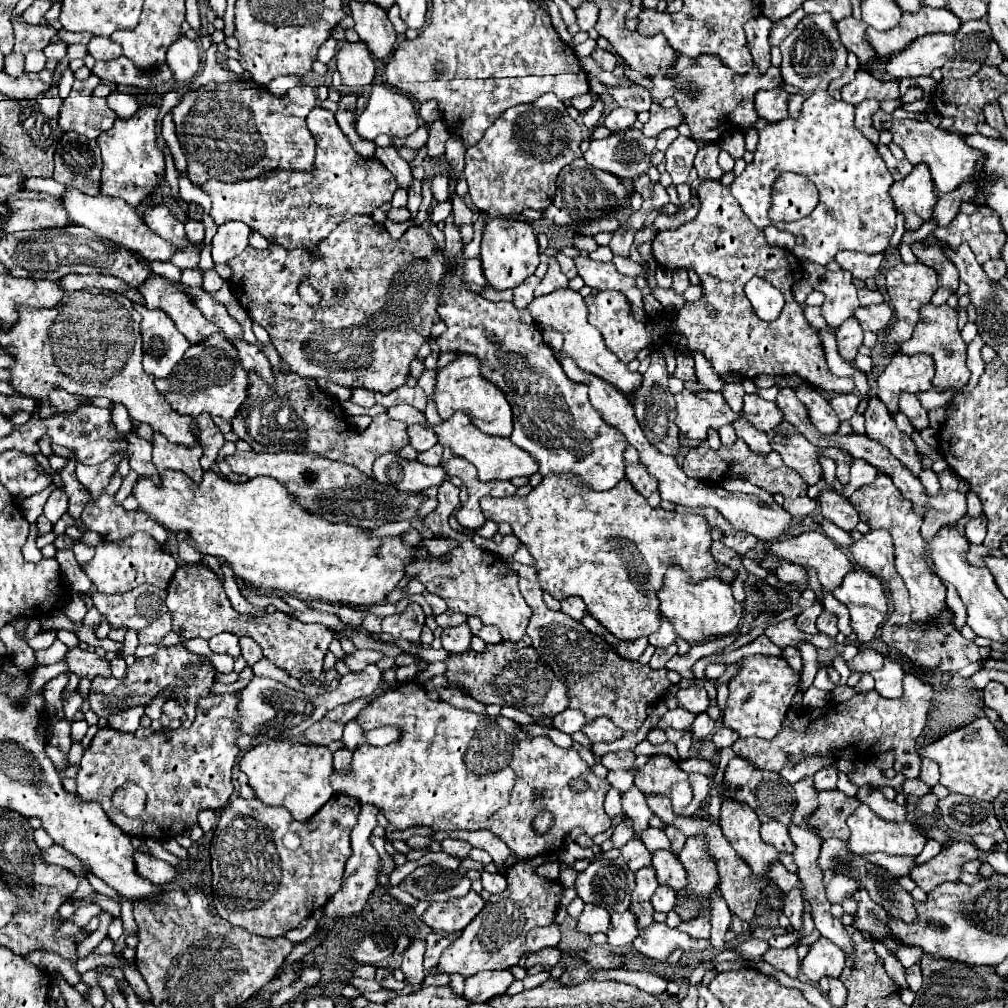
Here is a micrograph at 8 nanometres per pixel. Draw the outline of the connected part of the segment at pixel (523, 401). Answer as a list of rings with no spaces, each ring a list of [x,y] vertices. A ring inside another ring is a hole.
[[[453,271],[443,279],[443,295],[439,299],[437,313],[441,321],[445,321],[447,325],[447,331],[437,339],[439,349],[469,353],[481,361],[483,377],[487,377],[499,389],[503,389],[507,401],[513,407],[515,429],[511,441],[523,451],[527,451],[531,457],[535,457],[541,475],[575,473],[587,479],[593,485],[593,489],[599,491],[615,487],[625,477],[623,453],[627,449],[627,441],[623,441],[623,433],[619,433],[619,429],[611,429],[611,425],[607,425],[607,421],[599,417],[599,411],[587,399],[587,385],[567,379],[527,309],[515,309],[513,303],[491,303],[481,295],[467,291],[465,283],[461,283]]]

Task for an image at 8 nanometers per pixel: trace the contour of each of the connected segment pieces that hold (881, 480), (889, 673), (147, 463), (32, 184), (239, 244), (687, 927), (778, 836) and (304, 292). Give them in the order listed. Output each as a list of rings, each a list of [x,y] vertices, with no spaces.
[[[883,471],[877,473],[875,481],[871,485],[863,485],[859,487],[851,499],[849,499],[855,509],[861,515],[861,521],[869,523],[871,529],[887,529],[893,535],[893,543],[895,543],[895,567],[897,573],[903,577],[907,589],[909,589],[909,597],[911,597],[911,607],[913,607],[913,621],[915,623],[927,623],[931,619],[937,617],[937,613],[945,607],[945,585],[941,579],[937,579],[927,563],[925,563],[925,549],[923,549],[923,539],[921,539],[921,523],[923,519],[913,511],[911,501],[903,499],[899,495],[899,489],[893,485],[891,477],[885,475]]]
[[[885,659],[883,669],[875,671],[871,675],[875,677],[875,691],[881,693],[883,697],[895,699],[895,697],[903,695],[903,677],[905,677],[905,671],[903,671],[903,667],[899,663],[895,663],[891,659]]]
[[[135,431],[127,433],[125,435],[125,441],[127,441],[127,455],[129,455],[129,465],[131,469],[139,475],[139,477],[151,477],[155,483],[159,481],[157,477],[157,469],[151,461],[151,443],[137,437]]]
[[[25,179],[23,189],[27,189],[27,191],[47,191],[49,195],[59,197],[59,195],[63,195],[65,185],[57,183],[55,179]]]
[[[229,221],[217,229],[217,235],[211,241],[213,249],[213,261],[215,263],[227,263],[229,259],[237,257],[247,245],[251,229],[243,225],[241,221]]]
[[[707,909],[707,913],[701,913],[699,917],[693,917],[691,921],[683,921],[683,925],[679,925],[679,929],[689,933],[691,937],[709,937],[711,909]]]
[[[769,821],[761,825],[761,837],[767,845],[775,847],[779,853],[793,853],[793,843],[789,839],[787,827],[779,821]]]
[[[307,281],[301,283],[299,293],[301,293],[301,297],[303,297],[305,303],[309,303],[309,305],[317,305],[317,303],[319,303],[319,293],[317,293],[317,291],[307,283]]]

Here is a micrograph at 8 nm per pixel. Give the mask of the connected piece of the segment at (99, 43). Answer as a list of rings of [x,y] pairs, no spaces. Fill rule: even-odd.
[[[93,37],[89,41],[87,49],[95,61],[111,61],[121,55],[121,45],[111,41],[109,37]]]

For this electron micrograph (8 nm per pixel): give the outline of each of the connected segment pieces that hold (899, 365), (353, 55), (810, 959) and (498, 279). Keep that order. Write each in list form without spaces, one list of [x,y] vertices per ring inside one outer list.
[[[897,353],[877,379],[879,385],[877,397],[887,405],[891,413],[895,413],[901,391],[919,393],[931,387],[933,367],[935,367],[933,357],[927,353],[919,353],[911,357]]]
[[[363,41],[343,43],[335,55],[335,65],[345,85],[371,85],[377,69],[377,59],[371,57]]]
[[[821,937],[811,945],[811,951],[801,961],[801,971],[809,981],[817,983],[825,975],[839,977],[843,965],[845,965],[845,953],[835,943]]]
[[[501,217],[487,221],[481,241],[481,263],[483,263],[483,273],[493,289],[503,291],[521,285],[529,275],[535,273],[539,265],[539,243],[533,227],[527,221],[519,219]]]

